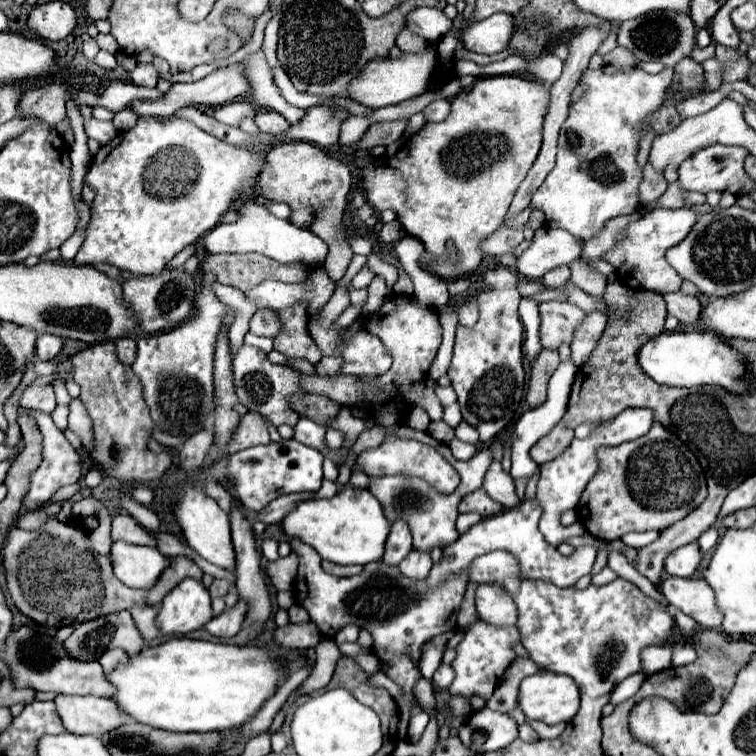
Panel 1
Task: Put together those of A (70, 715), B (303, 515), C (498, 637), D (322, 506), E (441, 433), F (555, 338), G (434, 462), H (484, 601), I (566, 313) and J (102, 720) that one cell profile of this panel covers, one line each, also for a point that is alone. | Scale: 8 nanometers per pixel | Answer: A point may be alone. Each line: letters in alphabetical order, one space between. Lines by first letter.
A J
B D
C
E
F I
G
H

